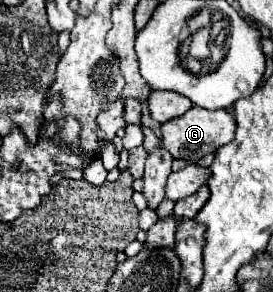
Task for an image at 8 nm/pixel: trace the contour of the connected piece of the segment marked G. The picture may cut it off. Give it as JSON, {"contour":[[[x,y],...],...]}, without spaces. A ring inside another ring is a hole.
{"contour":[[[192,107],[182,117],[170,119],[162,125],[162,145],[172,153],[176,159],[186,159],[188,163],[194,163],[208,153],[214,153],[218,147],[230,143],[236,133],[236,119],[232,113],[224,109],[204,109],[204,107]]]}

